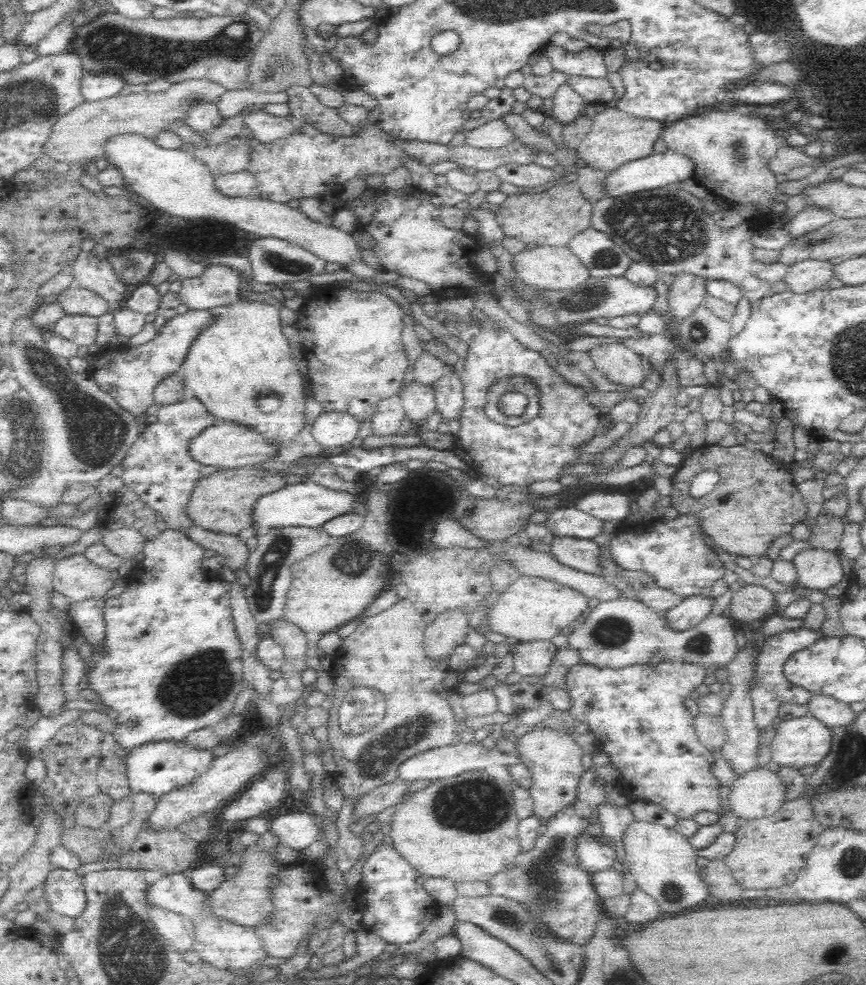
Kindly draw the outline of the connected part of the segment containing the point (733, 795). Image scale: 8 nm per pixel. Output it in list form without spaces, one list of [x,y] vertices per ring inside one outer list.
[[[773,766],[759,767],[740,775],[730,786],[729,807],[751,821],[770,817],[782,808],[786,786]]]

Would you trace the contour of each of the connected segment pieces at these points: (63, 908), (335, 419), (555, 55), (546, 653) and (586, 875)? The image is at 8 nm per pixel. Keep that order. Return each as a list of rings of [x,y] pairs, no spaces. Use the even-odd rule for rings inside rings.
[[[52,868],[44,880],[43,898],[54,913],[76,919],[86,905],[82,875],[77,871]]]
[[[323,412],[312,426],[316,443],[324,448],[348,449],[359,438],[359,423],[351,414]]]
[[[547,45],[545,55],[554,73],[556,75],[564,73],[567,79],[570,77],[600,78],[608,74],[603,61],[602,48],[588,46],[578,52],[571,52],[565,50],[563,46]]]
[[[532,641],[518,643],[513,654],[513,670],[522,676],[536,676],[538,682],[542,684],[542,679],[548,673],[550,666],[555,660],[557,648],[552,644],[552,641]]]
[[[588,766],[582,773],[575,801],[543,821],[534,848],[519,854],[510,867],[495,874],[488,882],[490,894],[524,902],[554,937],[582,946],[592,937],[602,910],[600,898],[593,887],[592,874],[578,865],[574,851],[577,838],[591,824],[592,808],[603,800],[605,782],[598,778],[595,767]]]

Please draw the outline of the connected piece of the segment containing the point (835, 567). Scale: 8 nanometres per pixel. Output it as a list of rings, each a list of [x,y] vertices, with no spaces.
[[[808,548],[794,557],[797,584],[812,590],[828,590],[843,579],[843,568],[835,551]]]

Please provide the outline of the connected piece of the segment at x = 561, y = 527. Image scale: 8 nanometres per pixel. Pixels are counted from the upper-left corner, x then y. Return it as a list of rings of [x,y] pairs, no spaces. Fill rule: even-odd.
[[[573,508],[551,510],[542,515],[551,534],[571,536],[572,538],[593,539],[603,531],[604,521]]]

